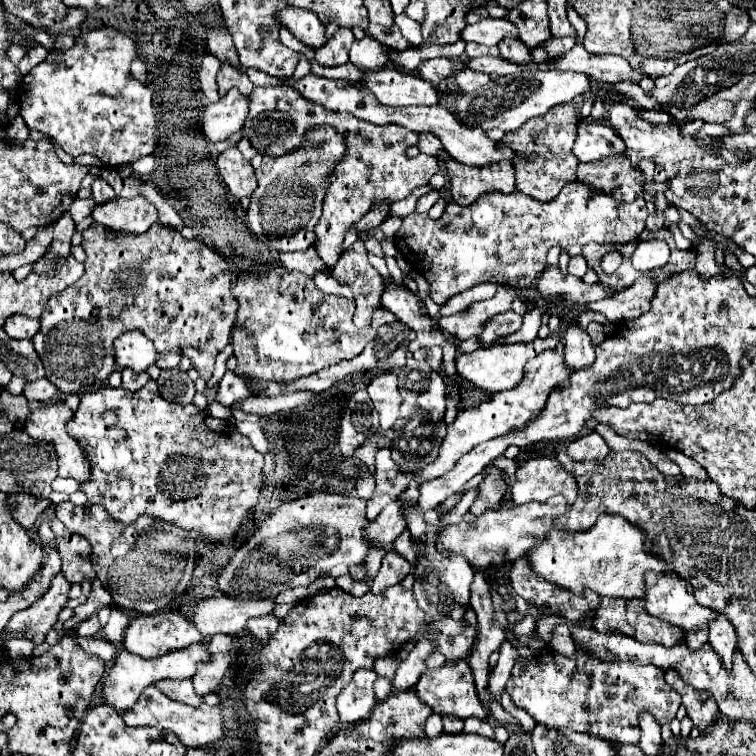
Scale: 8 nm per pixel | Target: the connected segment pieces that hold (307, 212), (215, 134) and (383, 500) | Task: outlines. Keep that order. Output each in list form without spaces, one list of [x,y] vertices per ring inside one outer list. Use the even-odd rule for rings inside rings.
[[[314,126],[304,134],[304,142],[300,148],[296,148],[290,154],[284,156],[264,156],[262,166],[256,170],[258,188],[250,196],[250,208],[246,212],[248,216],[248,228],[254,234],[264,232],[276,250],[280,252],[296,252],[296,250],[308,250],[314,244],[314,226],[320,218],[324,194],[328,190],[328,176],[334,172],[334,166],[346,156],[346,142],[340,132],[326,126]]]
[[[232,88],[218,102],[208,104],[202,112],[202,132],[210,140],[226,140],[234,132],[240,132],[248,118],[248,96]]]
[[[380,448],[376,454],[374,478],[376,478],[376,488],[374,494],[368,498],[368,506],[366,506],[368,522],[372,522],[386,504],[394,502],[396,496],[404,492],[404,488],[414,476],[400,472],[400,468],[396,468],[394,460],[390,458],[390,448]]]

